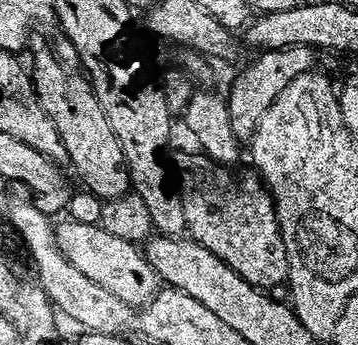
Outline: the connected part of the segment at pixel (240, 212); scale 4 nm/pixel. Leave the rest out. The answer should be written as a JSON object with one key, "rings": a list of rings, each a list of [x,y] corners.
{"rings":[[[181,152],[177,156],[175,184],[179,189],[185,232],[195,243],[202,244],[231,266],[252,288],[274,290],[280,284],[282,287],[289,279],[287,250],[283,246],[273,196],[261,177],[232,176],[228,167],[214,166],[208,156],[196,155]]]}

